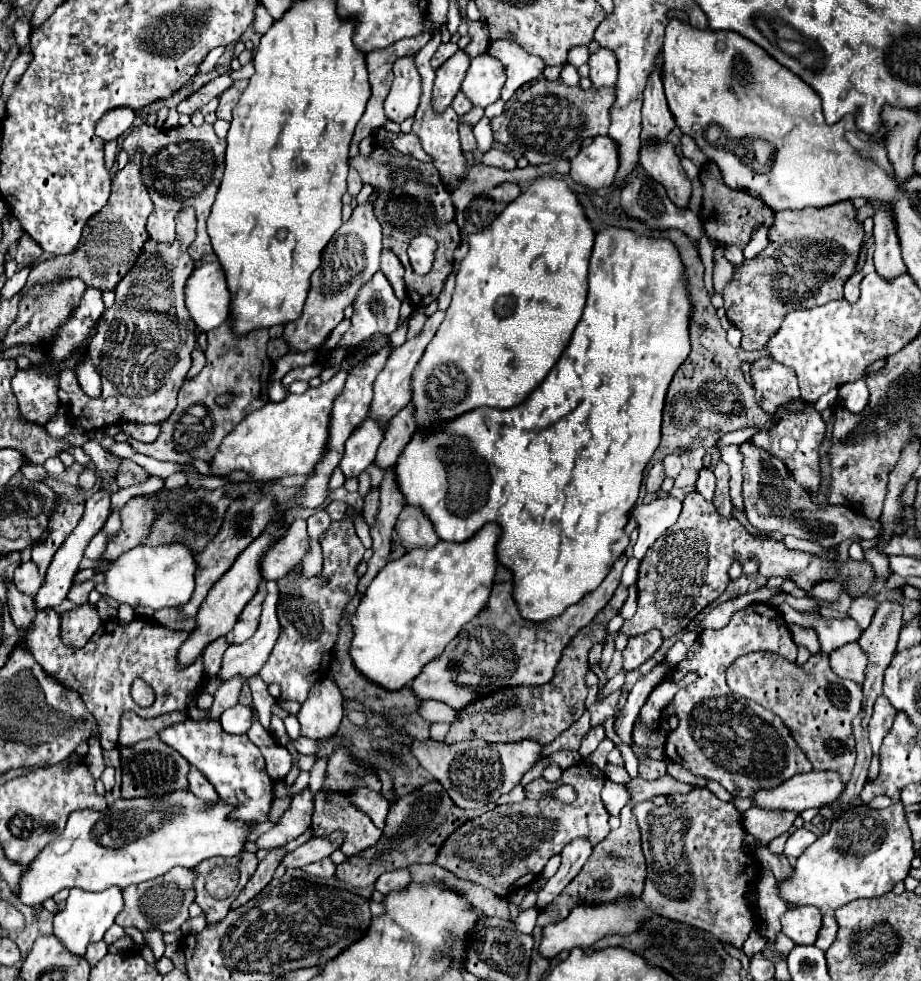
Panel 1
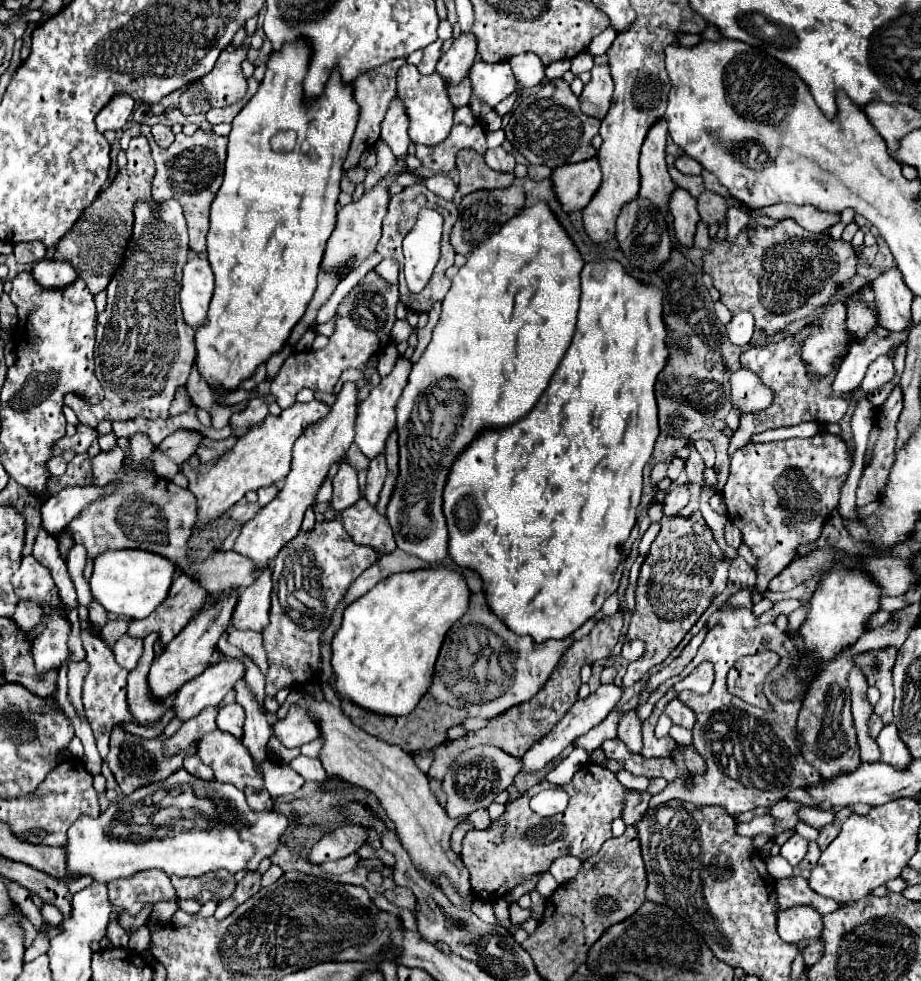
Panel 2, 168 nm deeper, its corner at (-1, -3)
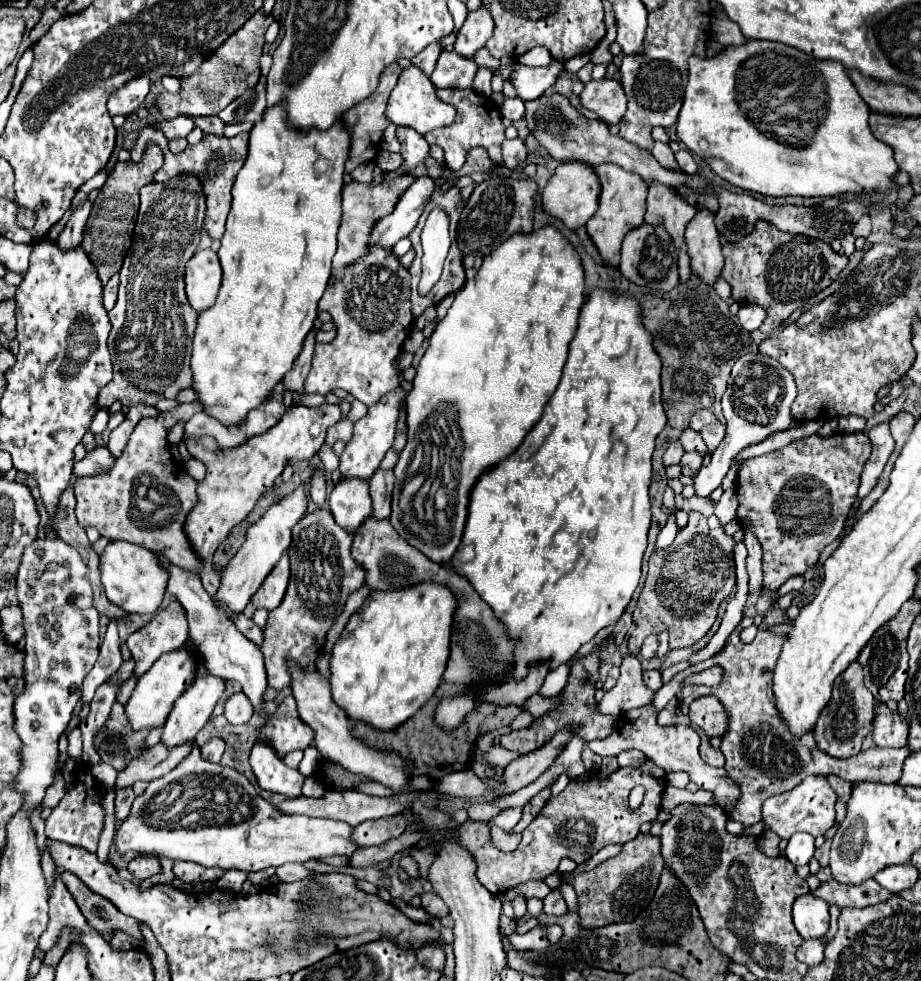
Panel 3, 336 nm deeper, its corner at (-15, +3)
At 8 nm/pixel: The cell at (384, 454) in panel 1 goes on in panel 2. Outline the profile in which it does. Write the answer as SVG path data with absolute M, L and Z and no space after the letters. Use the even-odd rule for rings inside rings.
M384 450L370 462L370 468L368 468L368 484L366 484L366 498L370 498L370 504L376 504L378 502L378 494L382 490L382 484L384 484L384 478L386 478L388 470L386 470L386 454Z

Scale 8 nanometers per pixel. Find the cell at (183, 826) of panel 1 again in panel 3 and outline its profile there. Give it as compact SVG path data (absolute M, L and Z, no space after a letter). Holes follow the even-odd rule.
M194 746L190 754L166 776L150 782L150 788L144 796L138 796L132 804L132 812L116 834L118 852L136 852L136 854L154 854L168 856L176 860L196 862L200 866L212 868L218 866L222 870L242 870L242 872L260 872L268 866L282 866L288 862L306 862L312 858L328 858L328 856L352 856L360 846L352 840L352 826L338 820L308 820L308 816L280 816L270 802L256 794L256 788L238 772L232 772L220 764L208 762L200 756L200 748ZM210 774L220 778L230 778L238 786L242 786L254 804L254 814L248 820L238 824L212 824L212 826L194 826L194 828L170 828L166 822L164 796L166 788L172 782L180 782L190 776Z

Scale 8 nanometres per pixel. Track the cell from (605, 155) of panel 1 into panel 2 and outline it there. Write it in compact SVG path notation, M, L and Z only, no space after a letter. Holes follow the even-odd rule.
M588 158L576 164L566 164L554 170L552 182L562 206L572 212L584 208L602 184L602 170L598 158Z

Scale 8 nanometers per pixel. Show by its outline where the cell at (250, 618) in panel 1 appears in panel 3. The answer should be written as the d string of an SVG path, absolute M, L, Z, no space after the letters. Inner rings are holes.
M284 554L276 568L272 568L272 572L266 576L264 584L258 588L256 596L252 596L252 602L256 608L266 608L266 610L274 610L286 592L288 586L288 578L290 578L290 566L288 566L288 556Z

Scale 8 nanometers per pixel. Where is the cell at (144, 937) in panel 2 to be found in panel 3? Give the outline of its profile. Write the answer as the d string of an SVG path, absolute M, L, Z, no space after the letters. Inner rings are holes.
M64 872L62 880L66 882L66 888L74 896L74 900L76 900L78 908L82 910L84 918L88 920L88 924L96 932L100 932L102 936L110 936L116 930L122 930L128 936L142 938L140 928L138 928L138 920L134 920L130 916L124 916L110 900L104 900L102 896L96 896L96 892L92 892L72 872Z

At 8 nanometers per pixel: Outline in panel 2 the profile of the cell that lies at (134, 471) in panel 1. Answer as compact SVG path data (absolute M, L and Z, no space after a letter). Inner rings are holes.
M114 448L110 452L100 452L92 460L92 484L104 486L112 482L122 468L124 468L124 452L120 448Z

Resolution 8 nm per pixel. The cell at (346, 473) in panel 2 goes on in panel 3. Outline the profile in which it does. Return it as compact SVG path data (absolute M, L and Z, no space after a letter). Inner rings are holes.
M360 480L338 482L328 502L336 524L340 524L340 528L344 528L348 534L356 534L360 524L372 514L368 484L360 484Z

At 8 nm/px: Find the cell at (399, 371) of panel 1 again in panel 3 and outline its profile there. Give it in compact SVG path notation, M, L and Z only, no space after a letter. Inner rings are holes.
M396 388L394 392L390 392L388 396L384 396L378 404L368 408L368 414L364 418L360 418L354 424L354 434L352 440L346 444L344 452L340 454L340 474L342 478L358 478L358 480L370 480L372 474L378 470L384 454L392 448L394 442L394 432L396 432L396 420L398 420L398 408L400 408L400 400L404 396L402 388Z

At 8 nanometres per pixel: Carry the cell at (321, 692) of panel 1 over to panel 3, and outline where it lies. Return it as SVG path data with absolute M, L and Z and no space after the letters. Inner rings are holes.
M286 696L278 704L278 710L258 728L256 740L268 742L276 756L284 758L292 750L306 750L314 740L314 732L312 728L300 724L300 718L296 716L296 702L292 696Z

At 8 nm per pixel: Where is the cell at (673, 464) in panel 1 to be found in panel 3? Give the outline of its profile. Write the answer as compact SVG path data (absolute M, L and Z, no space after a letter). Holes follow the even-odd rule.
M686 452L686 454L682 456L682 462L680 462L680 464L682 464L682 466L688 464L692 470L698 470L698 468L702 466L702 460L704 460L704 456L702 456L700 452Z

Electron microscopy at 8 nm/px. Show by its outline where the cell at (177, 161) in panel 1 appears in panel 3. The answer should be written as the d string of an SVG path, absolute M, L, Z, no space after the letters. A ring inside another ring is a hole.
M144 128L142 134L140 134L140 140L136 142L136 148L132 148L130 152L130 160L138 160L138 156L144 154L146 146L150 142L158 144L162 148L162 154L164 154L164 164L162 168L154 174L154 180L156 182L164 182L180 172L192 172L194 176L200 178L202 182L202 188L204 188L204 194L206 194L206 232L210 234L212 240L220 240L222 234L224 234L224 224L226 224L226 216L230 212L230 202L232 202L232 196L230 196L230 190L232 190L232 184L236 180L236 174L238 170L244 166L244 160L248 156L248 138L250 134L248 132L242 132L234 138L218 138L218 136L204 136L200 144L196 146L188 146L184 152L180 154L172 154L168 150L168 142L164 140L164 136L160 136L160 132L156 132L154 128Z

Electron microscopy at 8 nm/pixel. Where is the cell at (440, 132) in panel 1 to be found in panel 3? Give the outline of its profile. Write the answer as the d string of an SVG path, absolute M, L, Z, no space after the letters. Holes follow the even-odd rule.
M416 66L404 68L400 72L398 84L396 84L396 88L392 90L392 94L388 98L388 106L386 106L384 114L386 114L390 124L414 128L420 134L426 134L434 128L452 124L452 120L454 120L454 108L450 104L444 104L444 102L436 100L434 84L430 84L430 78L424 76L424 72L420 72Z

